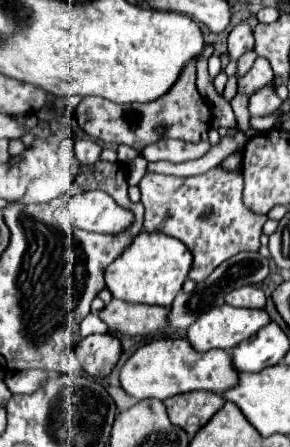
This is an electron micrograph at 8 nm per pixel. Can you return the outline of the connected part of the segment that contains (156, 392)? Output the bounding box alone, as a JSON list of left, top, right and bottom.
[121,338,239,398]

